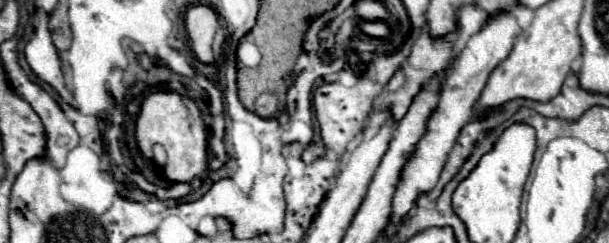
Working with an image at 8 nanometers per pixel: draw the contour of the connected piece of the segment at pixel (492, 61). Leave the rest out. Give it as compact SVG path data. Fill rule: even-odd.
M496 16L492 22L488 22L478 34L474 34L466 48L462 50L462 54L458 56L458 62L446 72L446 78L444 78L444 86L440 90L440 98L438 98L438 104L434 108L434 112L430 114L428 118L428 124L426 124L426 132L424 136L418 140L418 144L414 146L414 152L412 156L408 158L408 162L404 164L402 172L400 172L400 180L398 180L398 186L394 190L394 196L392 196L392 214L390 214L390 226L398 226L402 224L402 220L410 214L410 210L416 206L416 200L430 192L438 178L440 178L440 172L446 164L446 158L448 158L448 152L452 150L452 146L456 144L458 136L460 136L460 130L470 122L472 114L474 114L474 106L476 106L476 98L480 98L484 86L486 86L486 80L490 76L490 72L510 54L512 50L512 42L514 42L514 36L518 34L518 24L514 20L514 16Z

